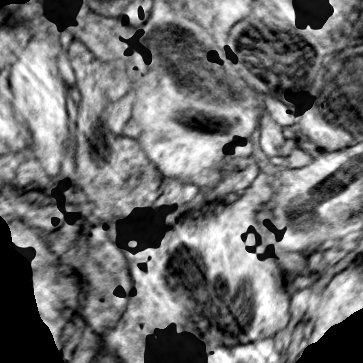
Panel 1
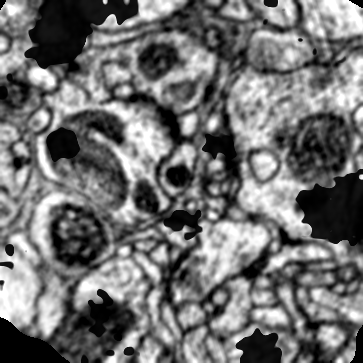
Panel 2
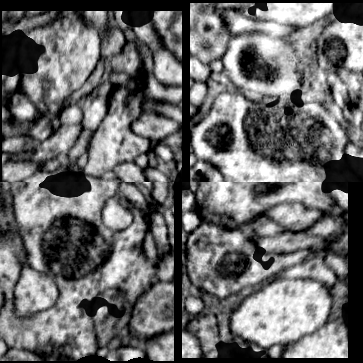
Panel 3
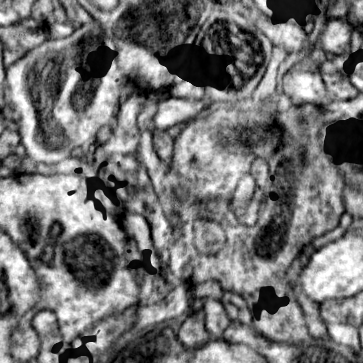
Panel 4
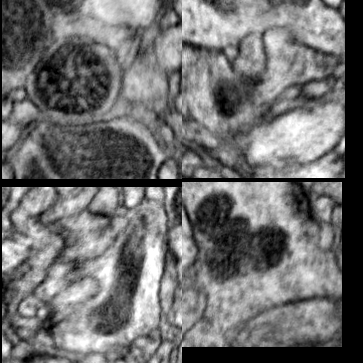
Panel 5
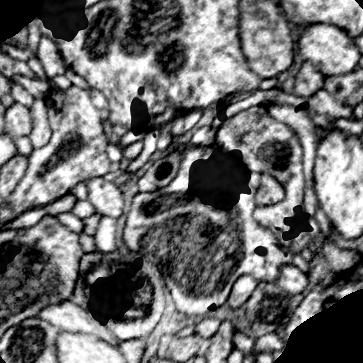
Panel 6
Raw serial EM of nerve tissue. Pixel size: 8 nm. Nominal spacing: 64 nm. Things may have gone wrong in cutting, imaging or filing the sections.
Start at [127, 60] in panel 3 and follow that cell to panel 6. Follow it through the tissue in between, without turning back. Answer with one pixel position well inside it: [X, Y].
[10, 173]

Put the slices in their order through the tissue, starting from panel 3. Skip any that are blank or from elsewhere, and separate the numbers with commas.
3, 2, 6, 5, 1, 4

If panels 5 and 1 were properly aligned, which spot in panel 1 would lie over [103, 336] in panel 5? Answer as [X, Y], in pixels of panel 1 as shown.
[284, 217]

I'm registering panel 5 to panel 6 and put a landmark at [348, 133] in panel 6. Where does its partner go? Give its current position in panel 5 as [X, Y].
[252, 171]

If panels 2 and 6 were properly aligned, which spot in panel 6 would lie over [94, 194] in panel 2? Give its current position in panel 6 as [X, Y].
[157, 258]

